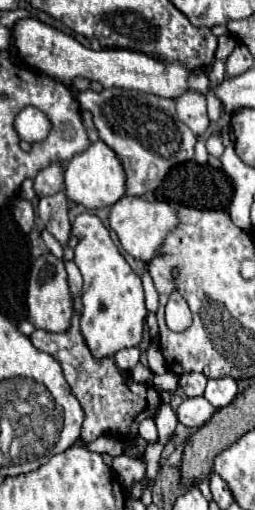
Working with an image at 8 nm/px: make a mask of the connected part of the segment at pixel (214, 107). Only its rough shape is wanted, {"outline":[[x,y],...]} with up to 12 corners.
{"outline":[[207,92],[207,106],[211,124],[217,124],[221,118],[221,104],[213,96]]}

